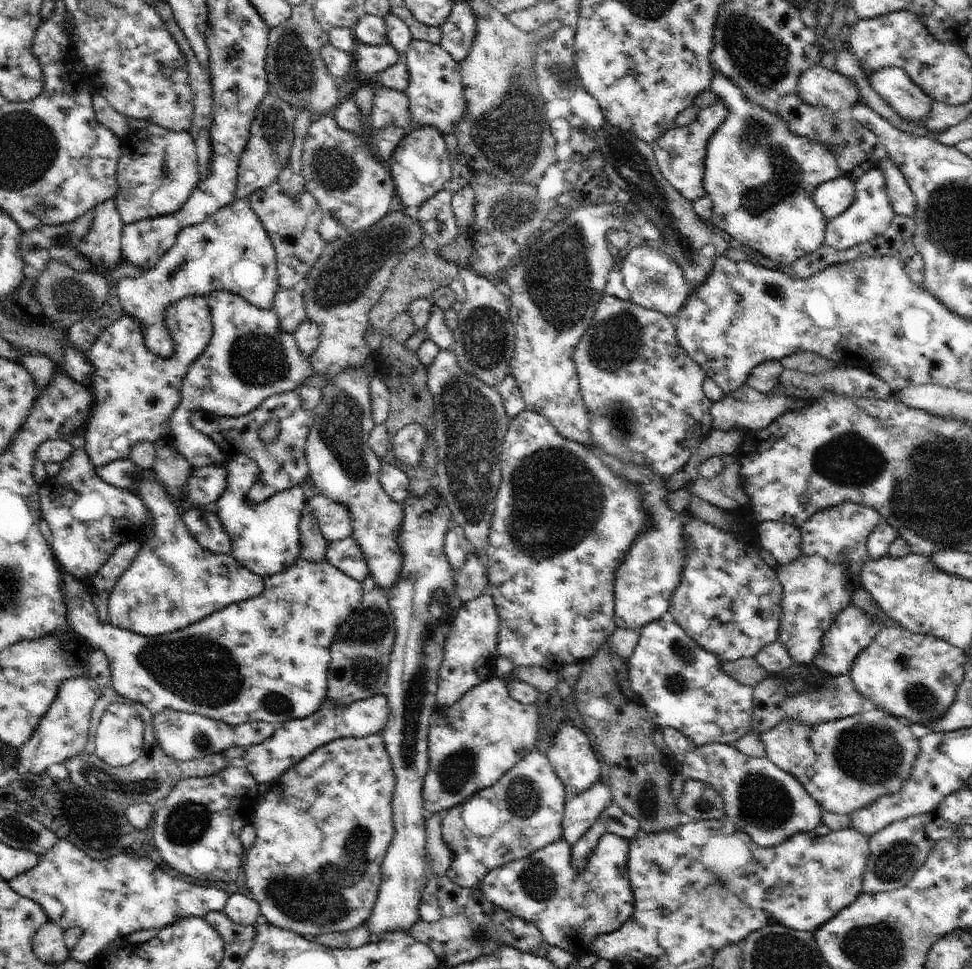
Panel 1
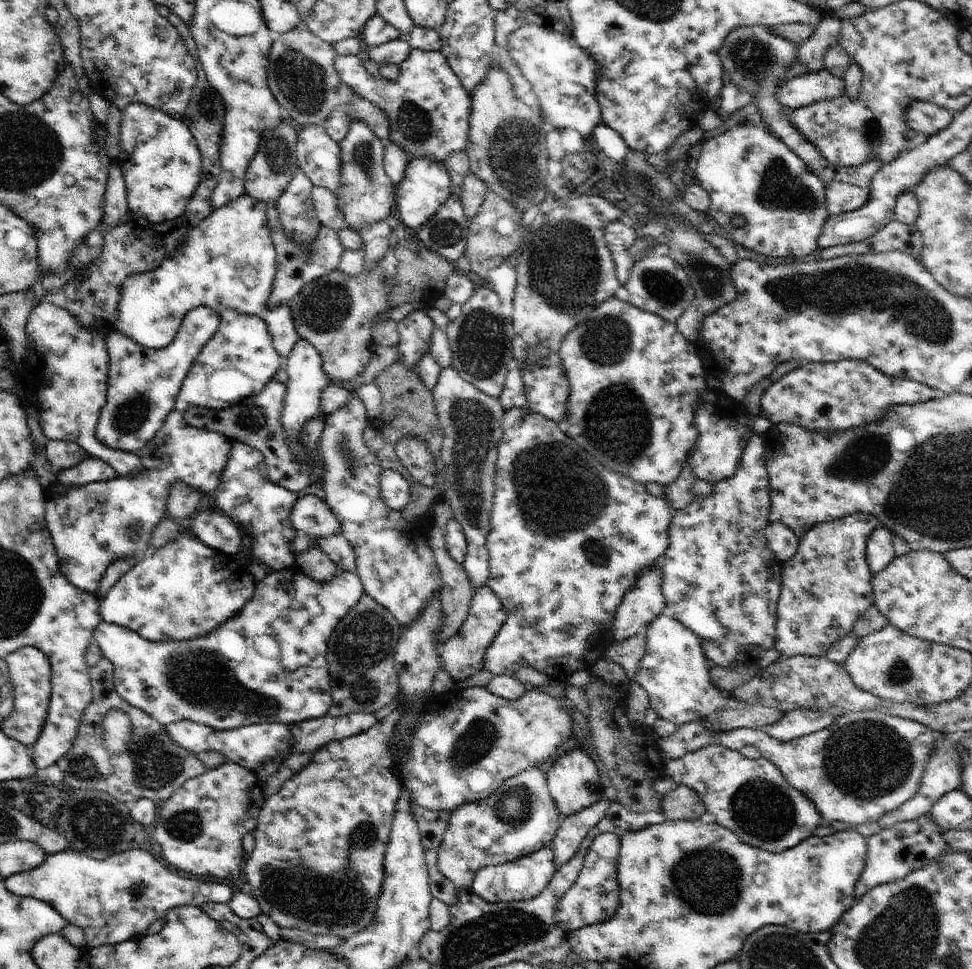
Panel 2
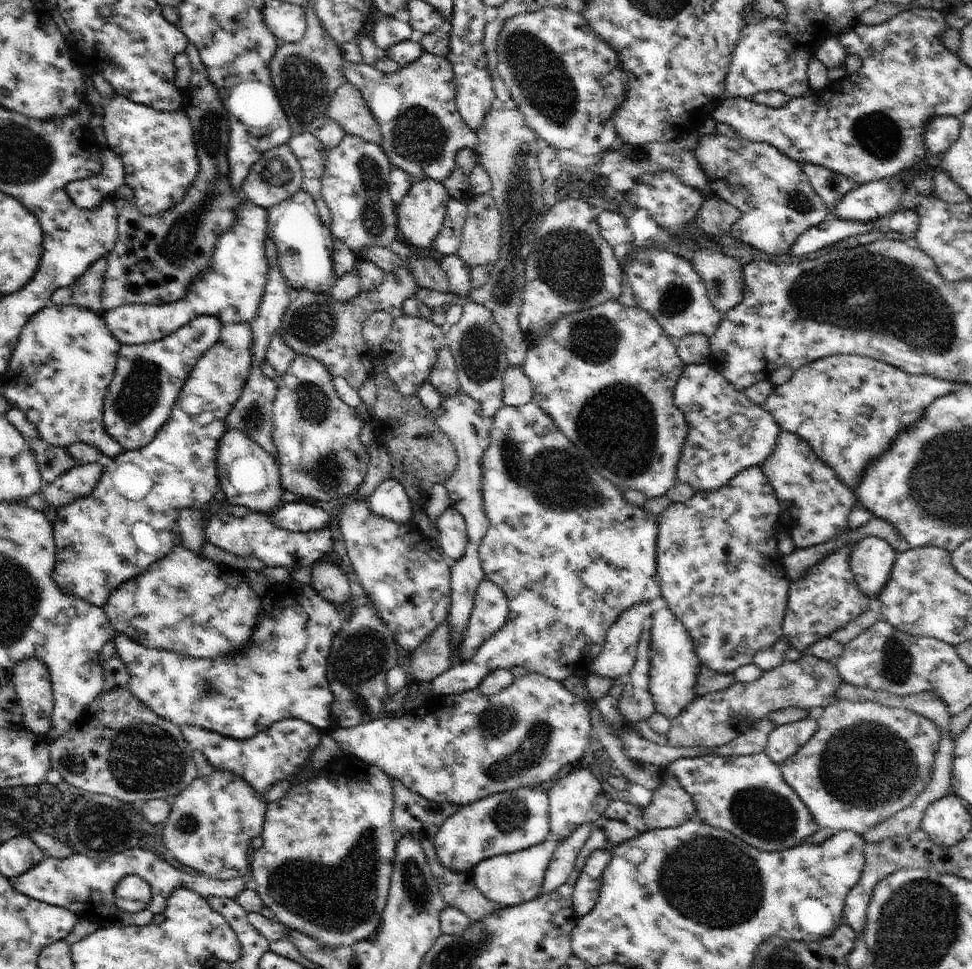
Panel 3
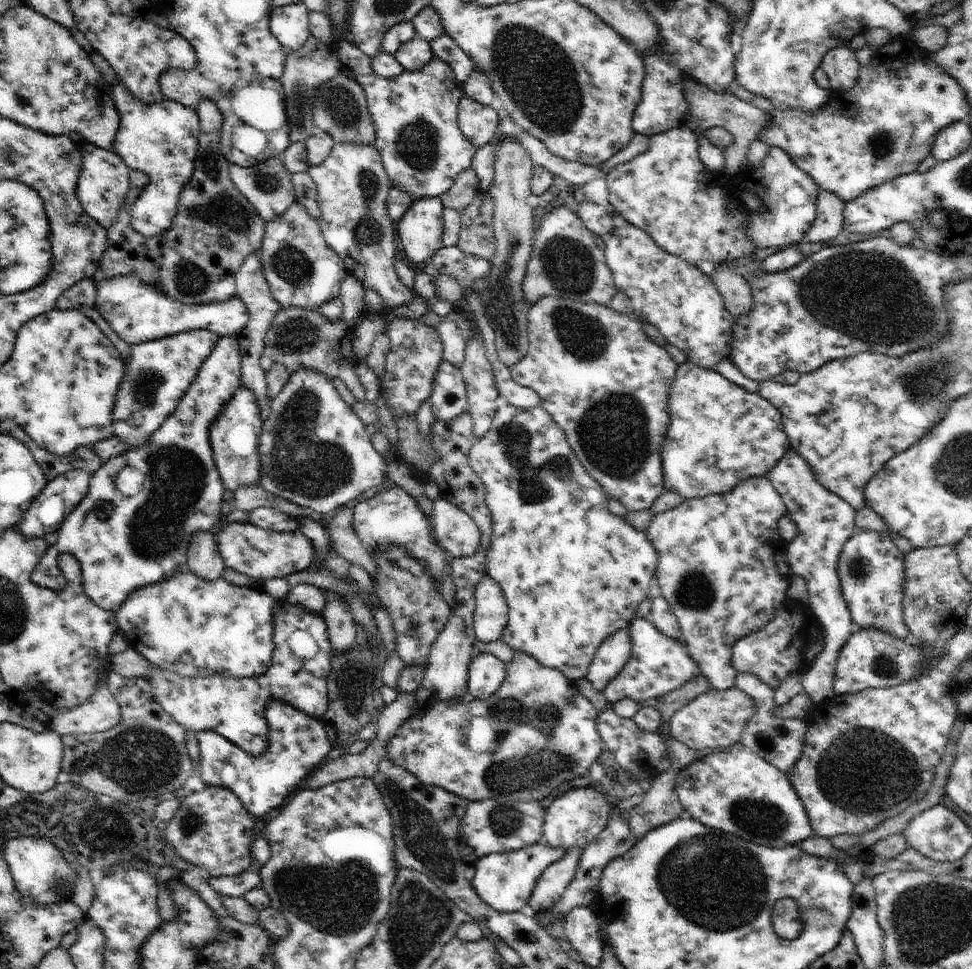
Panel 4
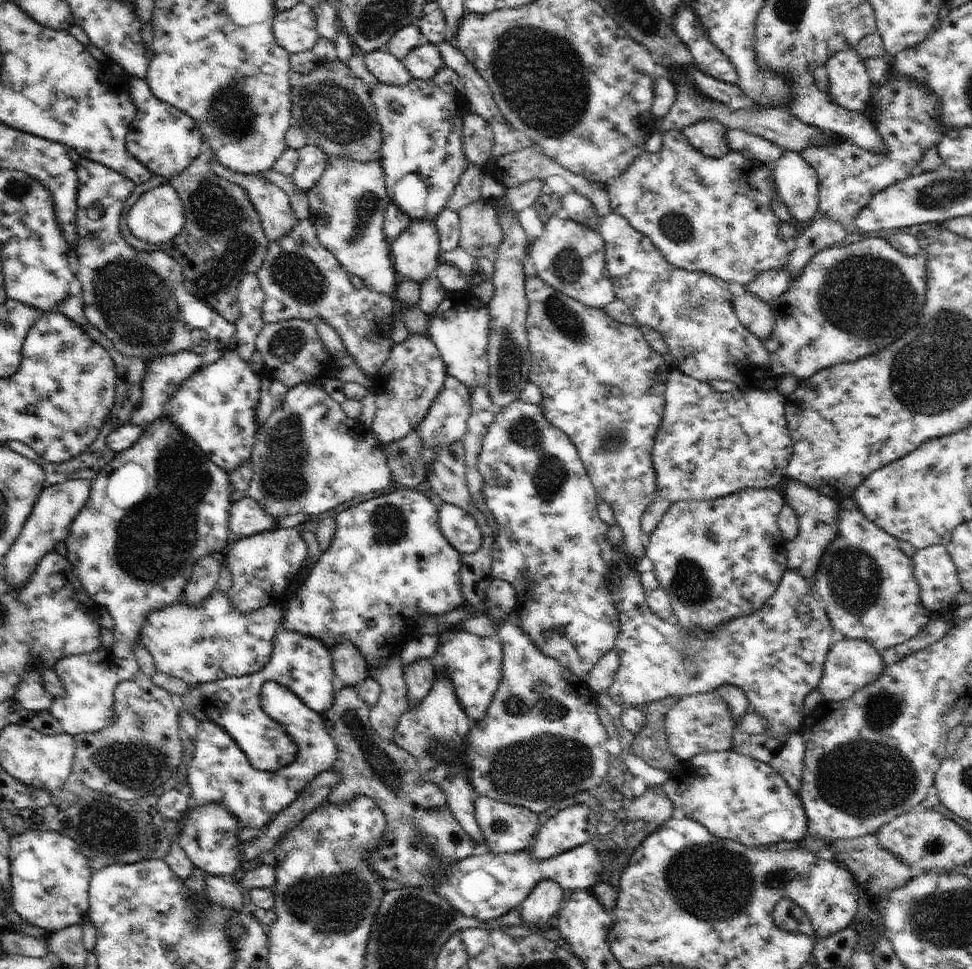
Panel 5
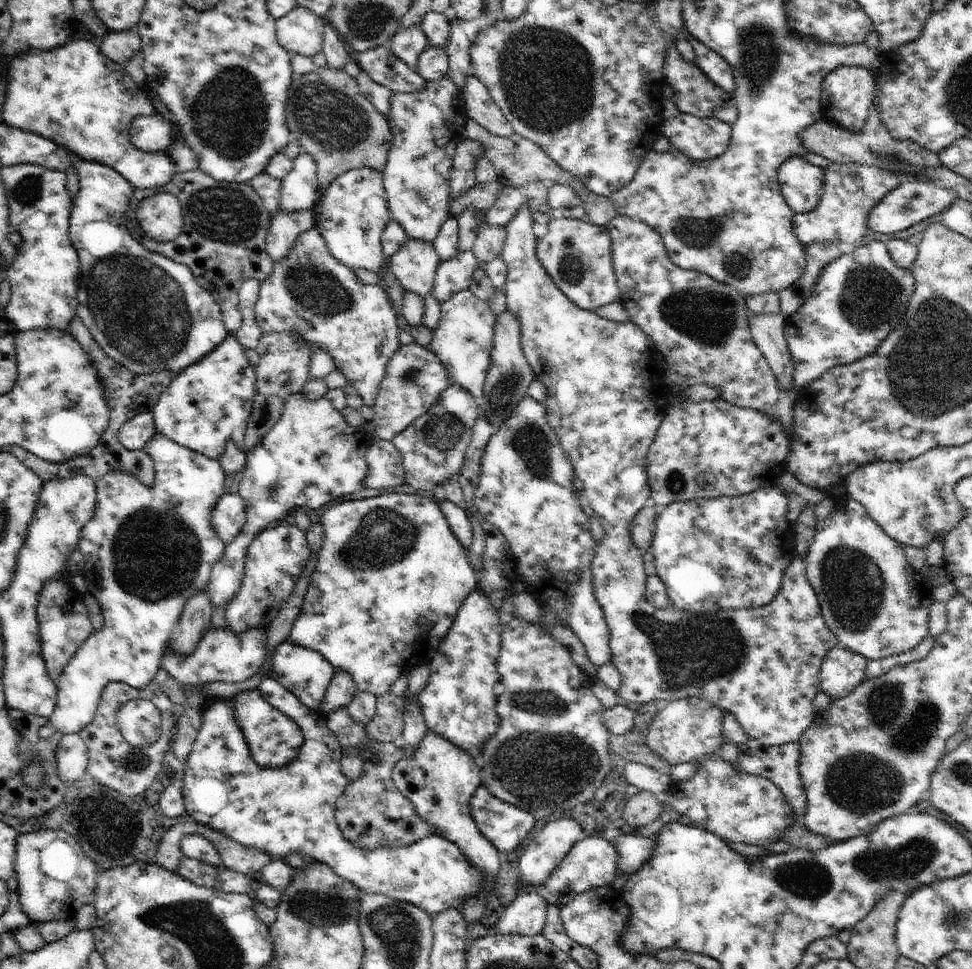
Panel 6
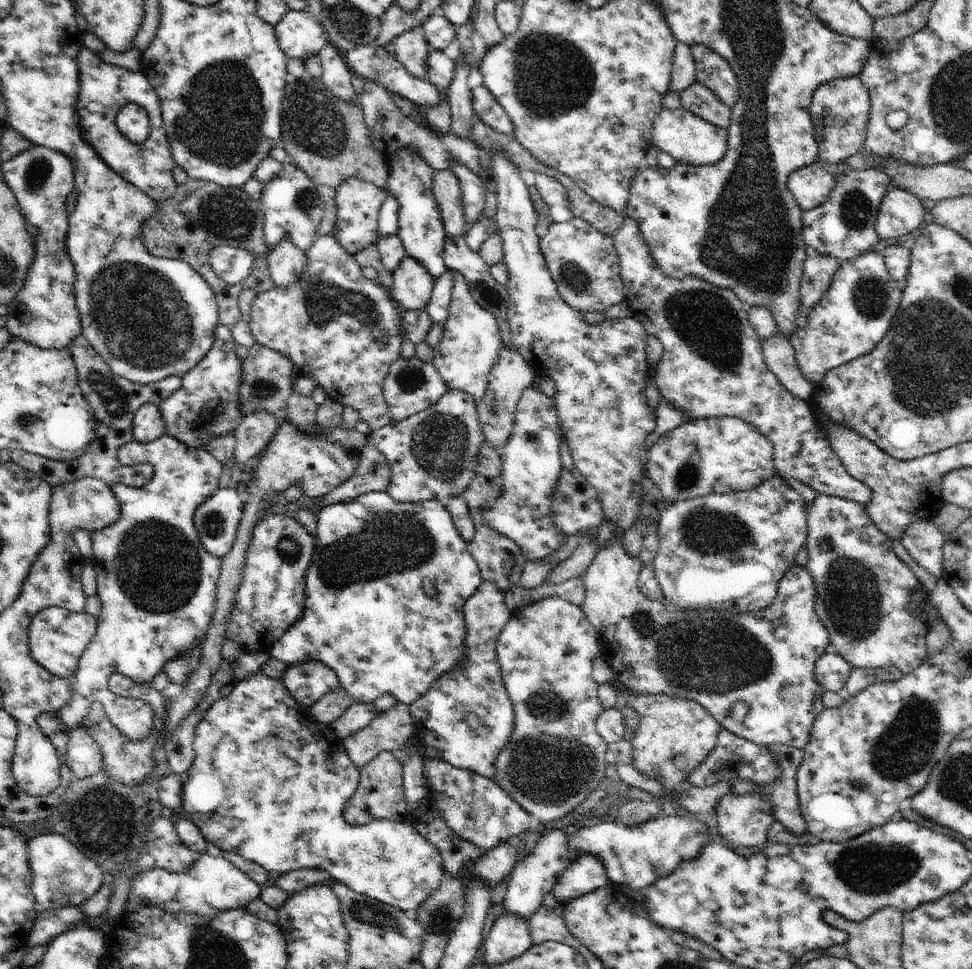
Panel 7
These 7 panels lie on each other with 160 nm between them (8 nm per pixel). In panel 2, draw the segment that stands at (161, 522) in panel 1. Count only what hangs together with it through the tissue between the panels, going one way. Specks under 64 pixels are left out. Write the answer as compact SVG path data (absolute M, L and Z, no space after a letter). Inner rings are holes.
M42 300L27 317L25 334L27 342L27 358L22 368L15 368L13 373L18 373L20 380L19 386L30 386L33 394L30 405L34 406L40 413L40 427L44 436L50 441L64 440L76 442L82 446L89 457L97 457L104 460L119 477L136 477L142 473L142 462L134 452L122 452L108 448L106 444L102 444L96 437L96 428L98 426L99 415L101 409L106 405L106 390L109 387L110 356L106 350L106 334L96 328L86 330L82 328L82 324L78 322L78 316L72 316L68 310L60 308L56 304L47 300ZM185 524L185 529L182 530L177 538L168 541L167 544L164 544L164 546L159 549L151 551L146 559L139 562L132 570L126 572L126 574L114 584L110 589L110 592L104 597L104 600L100 602L100 614L107 623L114 623L129 628L131 631L137 632L142 638L149 641L167 641L168 639L183 641L184 639L205 635L207 632L212 631L214 626L217 627L218 624L225 623L226 620L236 615L237 612L241 610L242 606L252 598L255 591L255 584L256 580L254 575L249 571L247 564L240 563L240 560L236 555L224 555L223 552L218 552L217 550L202 544Z

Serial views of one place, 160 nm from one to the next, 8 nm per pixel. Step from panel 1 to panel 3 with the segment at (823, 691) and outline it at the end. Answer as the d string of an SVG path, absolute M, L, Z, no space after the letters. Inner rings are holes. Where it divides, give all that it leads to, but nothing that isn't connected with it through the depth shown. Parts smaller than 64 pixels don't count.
M813 715L800 721L777 726L770 732L763 752L779 765L814 736L819 727L817 720L818 715Z

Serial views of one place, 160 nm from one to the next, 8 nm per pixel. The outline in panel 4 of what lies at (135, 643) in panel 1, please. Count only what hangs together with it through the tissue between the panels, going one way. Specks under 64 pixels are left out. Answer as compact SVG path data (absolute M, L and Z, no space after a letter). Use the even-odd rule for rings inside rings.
M286 598L275 601L273 612L273 643L275 647L273 648L272 664L263 675L241 679L222 675L185 677L147 662L146 668L149 668L147 681L153 688L154 700L157 700L158 704L162 705L164 712L167 712L186 730L192 730L195 733L197 731L217 732L232 744L254 756L265 753L272 738L269 734L268 711L266 710L266 706L271 701L282 701L319 720L328 710L327 678L335 657L325 618L321 614L307 611L306 607L289 603Z

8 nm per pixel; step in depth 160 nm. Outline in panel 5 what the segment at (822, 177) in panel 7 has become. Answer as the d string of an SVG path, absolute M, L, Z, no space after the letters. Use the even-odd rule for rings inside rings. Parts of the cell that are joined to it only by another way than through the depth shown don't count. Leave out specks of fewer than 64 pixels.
M787 150L772 166L775 192L786 205L794 223L812 221L819 209L819 180L816 171L800 156Z

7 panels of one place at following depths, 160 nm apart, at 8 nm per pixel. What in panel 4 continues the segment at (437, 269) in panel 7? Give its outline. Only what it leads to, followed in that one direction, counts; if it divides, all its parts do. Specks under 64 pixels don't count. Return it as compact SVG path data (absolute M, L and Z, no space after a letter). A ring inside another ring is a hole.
M434 55L426 66L417 71L405 70L394 78L384 78L373 72L366 76L356 75L354 80L364 89L367 107L376 129L373 145L380 152L392 186L410 193L413 202L426 197L441 197L450 190L458 175L471 166L477 151L458 124L459 102L465 90L464 83L456 78L452 67Z

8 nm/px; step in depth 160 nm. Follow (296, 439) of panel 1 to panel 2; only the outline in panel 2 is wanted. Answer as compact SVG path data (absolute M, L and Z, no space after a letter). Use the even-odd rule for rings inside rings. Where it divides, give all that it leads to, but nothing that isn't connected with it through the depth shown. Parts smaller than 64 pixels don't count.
M273 379L260 392L244 401L239 401L231 408L218 410L198 406L186 408L184 420L194 428L204 428L224 434L229 442L242 442L251 448L256 448L264 456L264 461L268 466L268 480L292 492L300 492L313 483L314 458L312 456L314 456L316 444L319 444L320 436L324 431L325 422L320 416L306 422L306 426L298 438L306 456L298 458L288 448L286 436L284 436L284 426L280 422L282 408L284 408L284 396L286 396L286 385Z

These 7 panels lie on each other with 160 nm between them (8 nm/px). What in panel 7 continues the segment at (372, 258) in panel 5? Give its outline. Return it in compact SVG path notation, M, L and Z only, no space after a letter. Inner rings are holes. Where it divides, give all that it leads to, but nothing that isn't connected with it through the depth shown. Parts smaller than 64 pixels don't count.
M350 177L346 179L336 191L336 224L330 233L344 250L354 256L369 246L376 245L379 241L378 217L380 207L388 196L387 190L380 188L377 184Z

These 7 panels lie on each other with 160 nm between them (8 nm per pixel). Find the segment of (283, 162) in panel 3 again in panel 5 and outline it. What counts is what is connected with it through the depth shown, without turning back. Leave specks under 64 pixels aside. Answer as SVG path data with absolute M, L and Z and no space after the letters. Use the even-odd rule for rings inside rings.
M218 160L210 161L210 168L228 182L240 185L247 192L261 218L267 239L277 241L295 227L298 218L292 210L290 197L284 189L263 177L264 172L244 174L223 167Z

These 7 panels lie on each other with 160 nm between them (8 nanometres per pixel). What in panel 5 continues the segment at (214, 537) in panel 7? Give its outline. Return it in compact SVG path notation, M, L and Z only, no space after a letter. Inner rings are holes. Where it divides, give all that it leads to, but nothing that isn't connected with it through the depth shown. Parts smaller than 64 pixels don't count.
M252 497L234 501L230 507L229 530L232 537L249 537L276 529L278 518L269 515Z

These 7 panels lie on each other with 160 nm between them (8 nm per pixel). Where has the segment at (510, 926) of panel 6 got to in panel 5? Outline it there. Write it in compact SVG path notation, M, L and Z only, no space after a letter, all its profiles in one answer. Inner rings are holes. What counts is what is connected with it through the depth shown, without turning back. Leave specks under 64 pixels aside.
M544 879L531 890L518 911L526 924L542 928L554 922L566 898L566 892L555 880Z

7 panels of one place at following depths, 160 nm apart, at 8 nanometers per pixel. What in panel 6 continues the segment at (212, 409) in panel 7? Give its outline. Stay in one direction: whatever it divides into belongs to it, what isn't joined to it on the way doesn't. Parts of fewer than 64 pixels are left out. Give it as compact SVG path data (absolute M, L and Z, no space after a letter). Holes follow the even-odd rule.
M228 334L210 354L178 371L150 409L157 432L218 462L228 444L246 452L245 430L258 392L255 368L244 351L238 340Z

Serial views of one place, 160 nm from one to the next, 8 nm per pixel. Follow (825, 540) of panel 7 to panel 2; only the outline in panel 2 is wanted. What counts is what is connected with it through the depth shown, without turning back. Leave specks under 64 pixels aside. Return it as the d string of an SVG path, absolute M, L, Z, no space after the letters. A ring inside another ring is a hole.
M878 526L867 542L866 558L871 573L883 571L896 557L893 532L888 527Z

